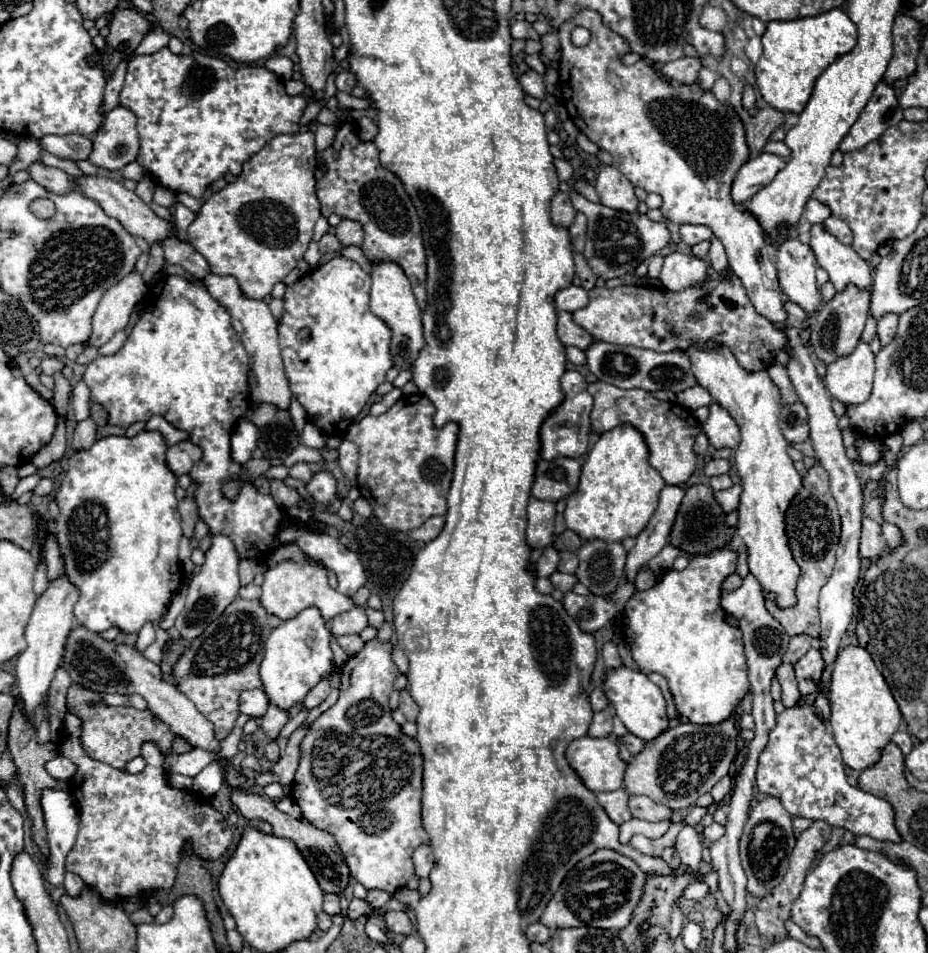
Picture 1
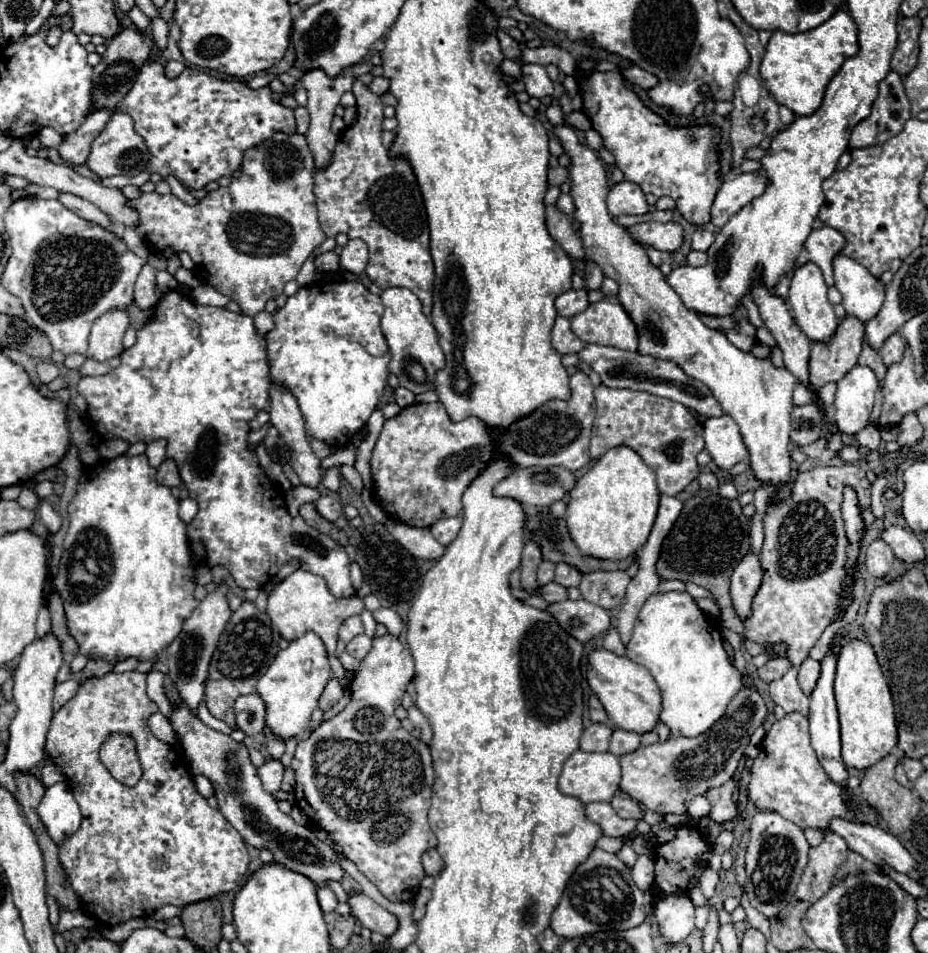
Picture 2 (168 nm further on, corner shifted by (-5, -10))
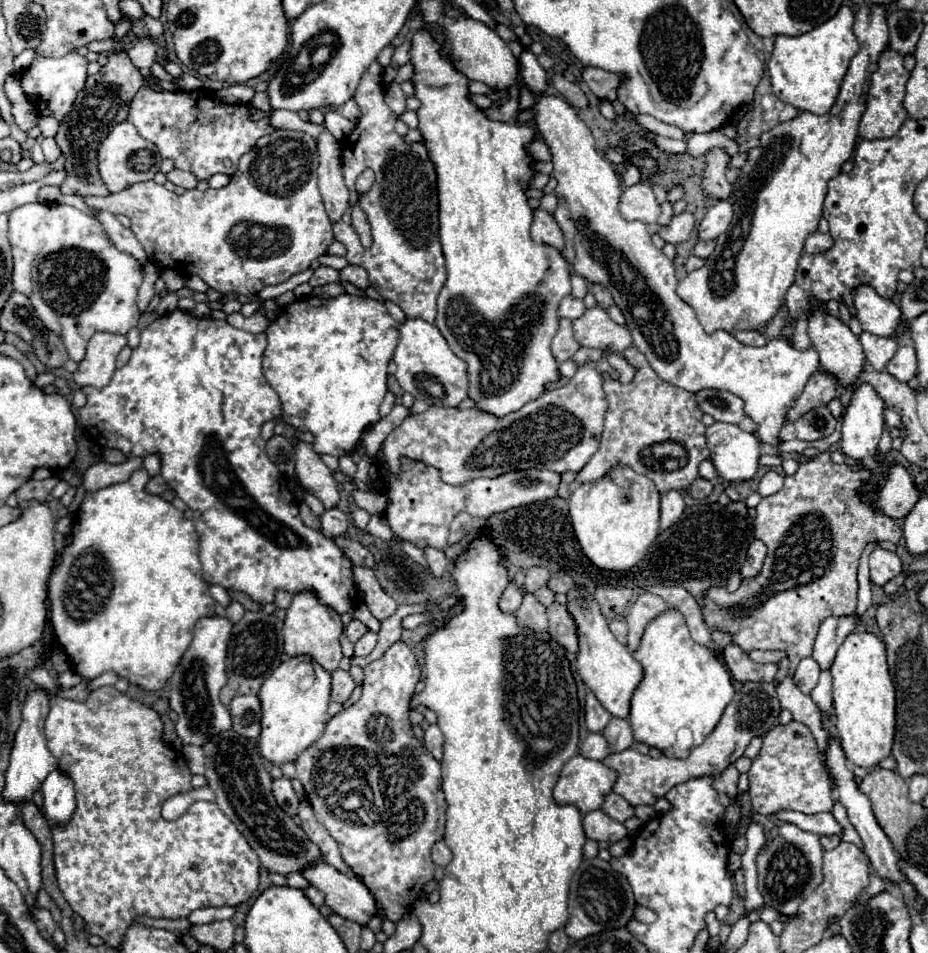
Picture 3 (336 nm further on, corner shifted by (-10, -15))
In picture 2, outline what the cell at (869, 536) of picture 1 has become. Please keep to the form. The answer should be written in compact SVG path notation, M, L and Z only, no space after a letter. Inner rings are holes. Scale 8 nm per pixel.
M874 539L870 545L868 545L868 551L866 551L866 569L874 575L874 577L886 577L892 563L894 563L894 553L892 549L882 541L882 539Z

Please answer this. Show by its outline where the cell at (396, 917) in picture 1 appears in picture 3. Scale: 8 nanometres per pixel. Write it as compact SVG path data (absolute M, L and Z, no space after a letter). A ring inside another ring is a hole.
M319 862L303 870L303 876L321 892L325 892L325 904L339 916L367 926L373 916L377 916L375 898L355 878L337 872L327 862Z

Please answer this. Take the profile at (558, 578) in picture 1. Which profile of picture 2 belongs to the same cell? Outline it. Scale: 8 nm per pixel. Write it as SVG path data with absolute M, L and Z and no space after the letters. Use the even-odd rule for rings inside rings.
M546 583L540 587L540 597L546 601L546 603L556 603L556 601L566 601L568 595L566 595L566 589L558 583Z

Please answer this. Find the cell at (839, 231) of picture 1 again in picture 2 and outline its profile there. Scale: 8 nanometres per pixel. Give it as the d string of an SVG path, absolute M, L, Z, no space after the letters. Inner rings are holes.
M822 227L822 229L814 229L808 235L804 247L808 251L808 259L822 269L826 285L832 287L834 285L832 259L844 247L844 237L832 227Z

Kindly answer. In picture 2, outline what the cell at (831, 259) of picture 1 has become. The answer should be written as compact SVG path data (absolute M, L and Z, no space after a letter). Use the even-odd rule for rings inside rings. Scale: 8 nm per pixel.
M838 255L832 261L834 265L834 279L836 279L836 289L842 293L842 305L846 309L848 315L854 315L856 319L860 319L862 323L870 321L882 307L884 303L884 295L886 295L886 287L880 279L872 277L870 271L866 271L866 267L862 267L860 263L856 263L850 257Z

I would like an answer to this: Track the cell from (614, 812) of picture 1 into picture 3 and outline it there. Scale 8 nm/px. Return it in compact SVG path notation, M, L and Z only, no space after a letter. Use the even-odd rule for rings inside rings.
M593 810L583 814L583 830L591 840L605 840L605 842L619 842L627 838L625 824L611 820L603 810Z

